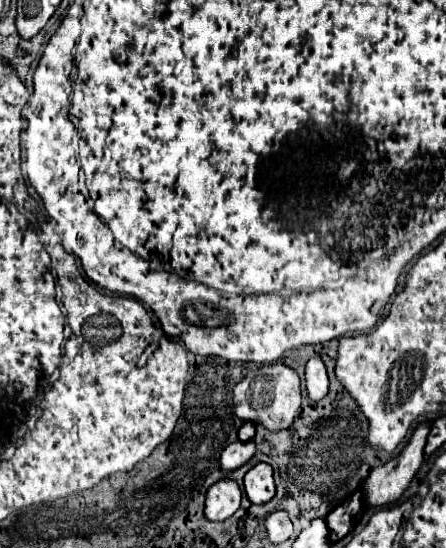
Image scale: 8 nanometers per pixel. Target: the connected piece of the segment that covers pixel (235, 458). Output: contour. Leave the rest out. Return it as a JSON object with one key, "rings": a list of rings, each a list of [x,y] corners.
{"rings":[[[236,440],[234,444],[230,444],[222,456],[220,456],[220,466],[222,470],[236,470],[240,468],[244,462],[248,462],[256,452],[256,444],[254,440],[248,440],[246,444],[242,444],[240,440]]]}

